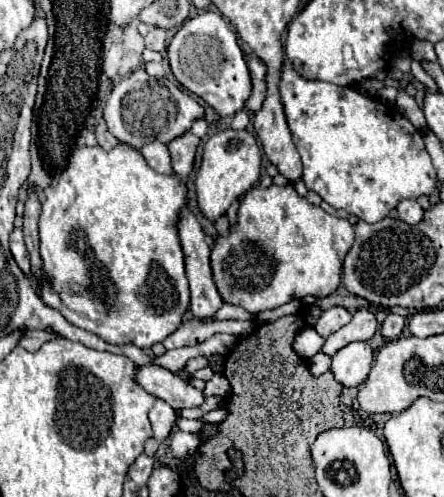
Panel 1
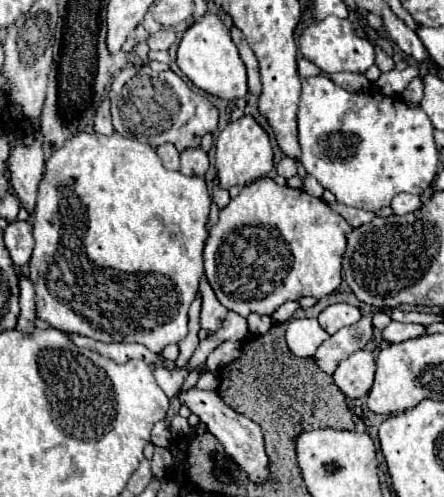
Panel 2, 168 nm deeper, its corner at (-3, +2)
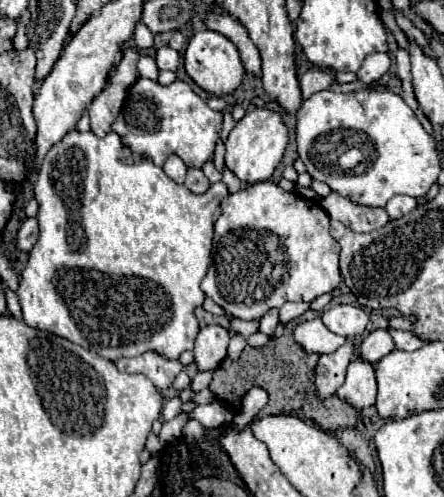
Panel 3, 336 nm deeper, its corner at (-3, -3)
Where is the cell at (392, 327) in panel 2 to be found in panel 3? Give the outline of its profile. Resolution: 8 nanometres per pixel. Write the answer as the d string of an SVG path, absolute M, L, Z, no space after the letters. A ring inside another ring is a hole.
M378 329L378 331L372 331L366 339L362 339L360 357L364 361L376 363L394 349L396 349L396 345L394 345L394 339L390 337L390 333L386 329Z

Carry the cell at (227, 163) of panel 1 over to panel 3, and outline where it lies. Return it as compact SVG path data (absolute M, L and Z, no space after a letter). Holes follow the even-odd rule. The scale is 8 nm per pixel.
M254 109L246 113L238 125L230 131L226 141L226 167L246 183L268 181L278 163L282 161L284 149L288 145L288 131L282 123L280 113L268 109Z

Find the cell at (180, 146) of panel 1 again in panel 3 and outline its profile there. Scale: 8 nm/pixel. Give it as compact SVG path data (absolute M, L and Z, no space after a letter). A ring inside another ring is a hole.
M190 167L190 169L188 169L184 185L186 185L192 193L204 193L204 191L210 187L204 171L202 171L202 169L196 169L196 167Z

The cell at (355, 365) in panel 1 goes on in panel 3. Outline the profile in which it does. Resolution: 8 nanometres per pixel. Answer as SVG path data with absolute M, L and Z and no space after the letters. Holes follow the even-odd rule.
M354 359L348 365L348 373L344 383L338 387L336 395L348 401L356 409L364 409L374 405L376 401L376 377L374 367L364 359Z

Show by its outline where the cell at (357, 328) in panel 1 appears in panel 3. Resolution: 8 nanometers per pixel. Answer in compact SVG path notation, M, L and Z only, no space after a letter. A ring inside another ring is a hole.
M346 337L346 343L338 347L334 353L322 355L316 365L316 393L318 397L326 399L336 393L336 389L344 383L346 367L354 359L356 353L356 337Z

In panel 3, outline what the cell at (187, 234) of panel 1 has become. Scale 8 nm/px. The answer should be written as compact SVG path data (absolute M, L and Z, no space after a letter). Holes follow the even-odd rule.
M206 325L200 329L194 345L194 357L198 371L216 369L226 357L230 335L222 325Z

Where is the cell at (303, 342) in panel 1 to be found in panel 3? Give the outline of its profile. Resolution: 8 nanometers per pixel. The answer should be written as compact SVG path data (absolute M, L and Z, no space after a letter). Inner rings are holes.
M316 317L312 321L306 321L306 323L300 323L294 327L294 341L306 351L306 353L332 353L336 351L342 343L344 343L344 337L336 335L336 333L330 333L324 323Z

